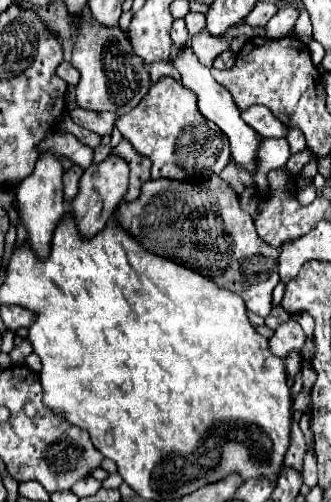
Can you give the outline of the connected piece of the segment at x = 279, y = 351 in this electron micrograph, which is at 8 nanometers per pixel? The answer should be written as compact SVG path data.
M287 320L275 330L273 338L269 340L269 350L279 358L287 358L291 352L301 352L303 342L305 332L301 330L301 326L295 320Z

